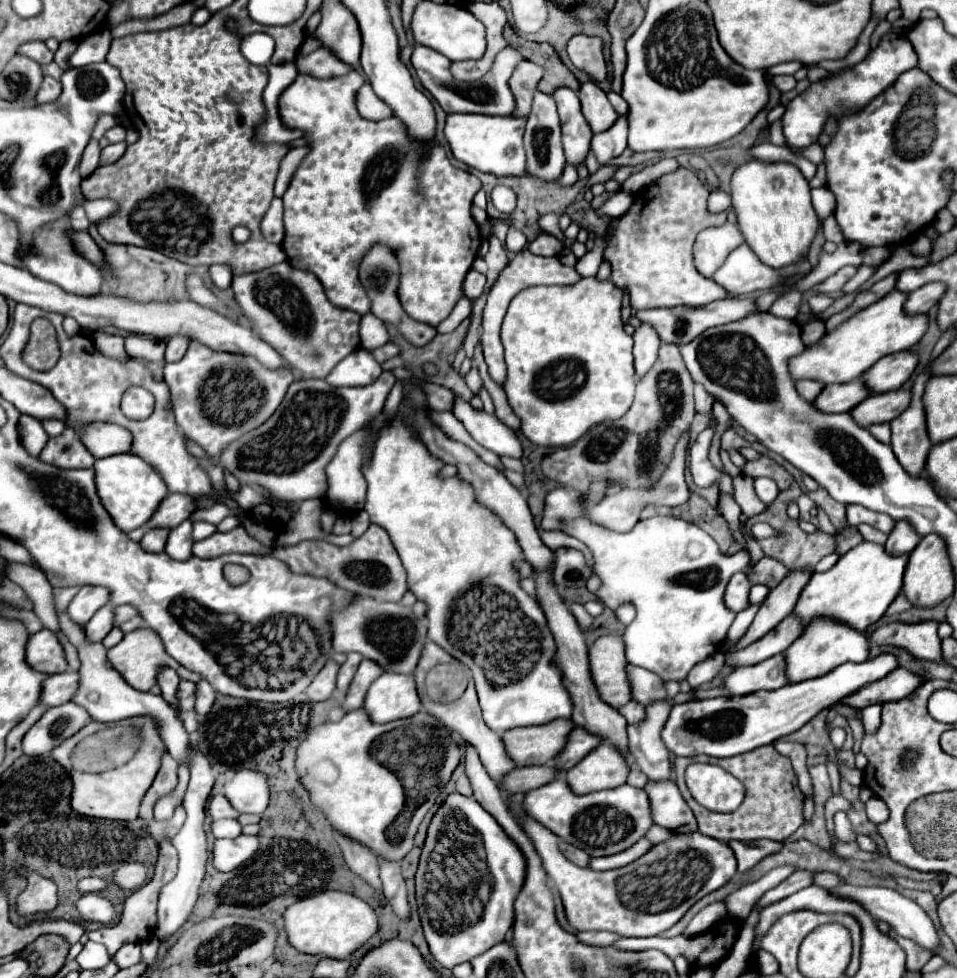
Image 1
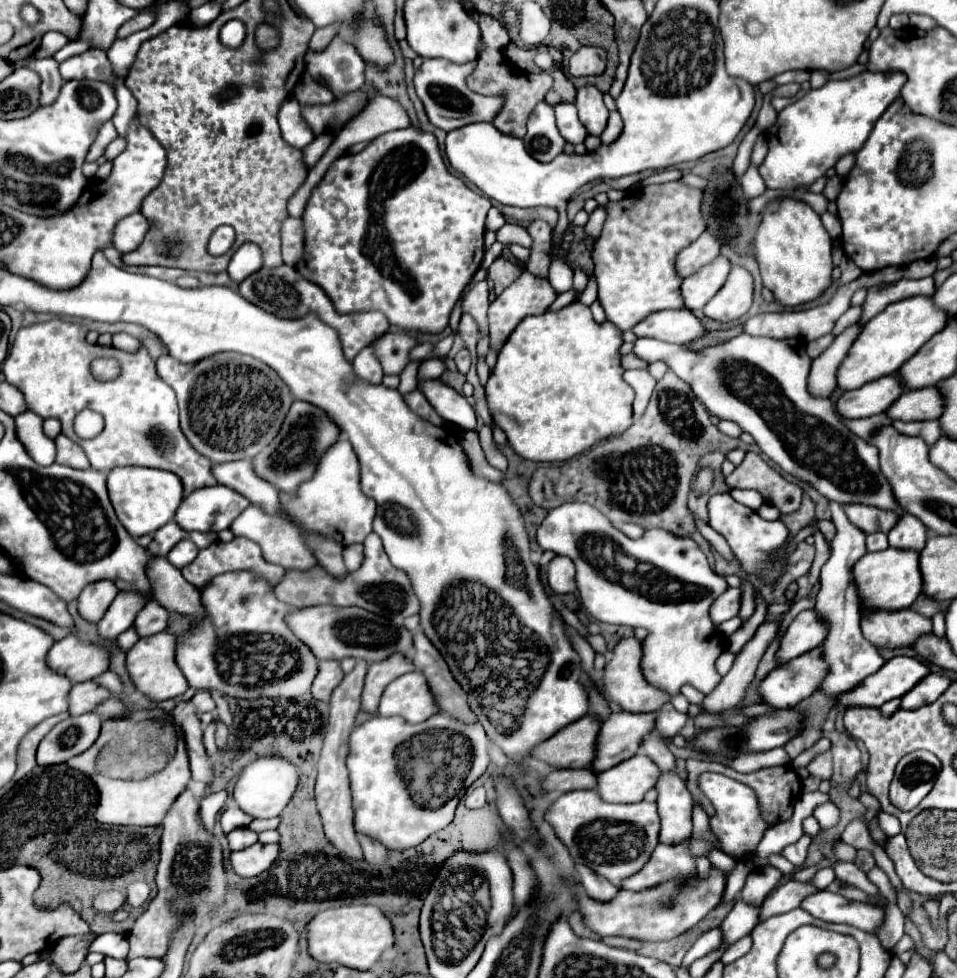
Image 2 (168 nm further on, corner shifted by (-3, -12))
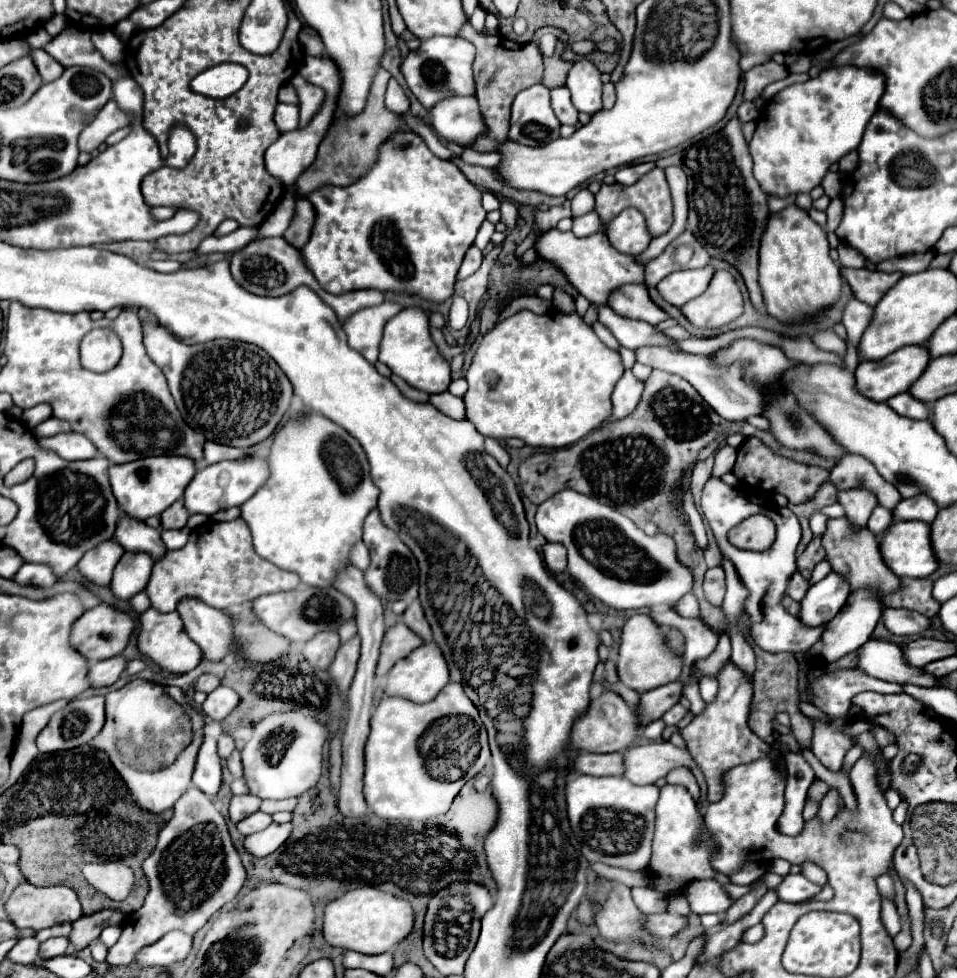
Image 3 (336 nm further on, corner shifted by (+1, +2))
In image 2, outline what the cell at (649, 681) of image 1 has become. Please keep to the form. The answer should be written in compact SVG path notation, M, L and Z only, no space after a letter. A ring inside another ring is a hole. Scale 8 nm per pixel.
M671 702L663 704L661 710L657 712L657 718L655 718L655 730L665 736L665 738L673 738L675 734L679 734L679 730L683 728L687 720L687 714L679 714Z

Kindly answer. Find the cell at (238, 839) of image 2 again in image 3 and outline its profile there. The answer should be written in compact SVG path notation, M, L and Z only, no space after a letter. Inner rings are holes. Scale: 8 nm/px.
M255 812L255 816L251 816L251 818L243 820L243 822L239 822L239 824L237 824L237 830L239 830L241 834L249 836L249 834L255 834L255 832L265 830L265 828L267 828L267 824L271 824L271 822L273 822L271 814L265 814L265 812Z

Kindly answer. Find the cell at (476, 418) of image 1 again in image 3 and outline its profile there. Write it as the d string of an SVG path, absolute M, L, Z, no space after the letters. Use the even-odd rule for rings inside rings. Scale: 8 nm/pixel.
M405 308L397 316L387 320L379 346L379 362L387 364L391 372L403 378L407 384L427 394L445 392L447 386L451 384L449 360L441 356L437 344L431 340L429 316L421 308Z

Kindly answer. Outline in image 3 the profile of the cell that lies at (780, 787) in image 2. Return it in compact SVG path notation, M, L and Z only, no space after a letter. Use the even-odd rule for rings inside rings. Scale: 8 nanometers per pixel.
M729 662L727 668L723 668L723 672L719 674L719 696L715 704L707 704L707 710L701 716L693 718L691 724L681 730L681 736L689 752L695 756L695 762L701 766L705 774L709 802L717 802L719 798L723 798L725 772L767 754L769 744L765 744L759 736L755 736L747 726L751 696L753 696L753 684L749 676L743 676L743 672L733 668L733 664Z

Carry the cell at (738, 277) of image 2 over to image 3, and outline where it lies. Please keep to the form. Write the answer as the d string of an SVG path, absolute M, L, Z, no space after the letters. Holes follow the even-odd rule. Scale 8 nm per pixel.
M727 270L713 274L709 288L681 308L695 328L719 330L743 314L743 298Z

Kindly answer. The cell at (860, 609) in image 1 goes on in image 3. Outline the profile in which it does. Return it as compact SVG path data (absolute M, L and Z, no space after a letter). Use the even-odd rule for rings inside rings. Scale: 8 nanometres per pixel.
M899 520L881 536L885 564L897 576L931 576L939 568L931 546L931 524Z

